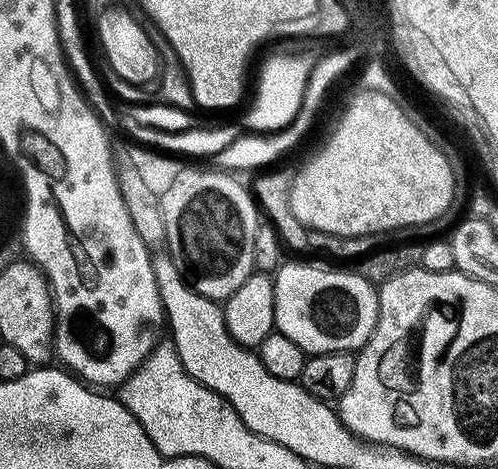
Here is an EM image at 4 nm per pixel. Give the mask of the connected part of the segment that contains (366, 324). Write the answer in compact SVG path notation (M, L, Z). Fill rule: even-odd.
M284 263L273 274L275 283L275 329L278 332L289 335L297 347L301 347L308 353L349 353L358 351L367 344L371 332L379 318L379 295L376 286L370 285L357 271L351 273L334 273L331 269L322 269L319 265L290 265ZM339 285L339 293L343 293L343 313L311 313L311 309L335 309L331 301L335 301L335 293L323 293L323 289L335 289ZM355 289L359 289L359 313L355 313Z

